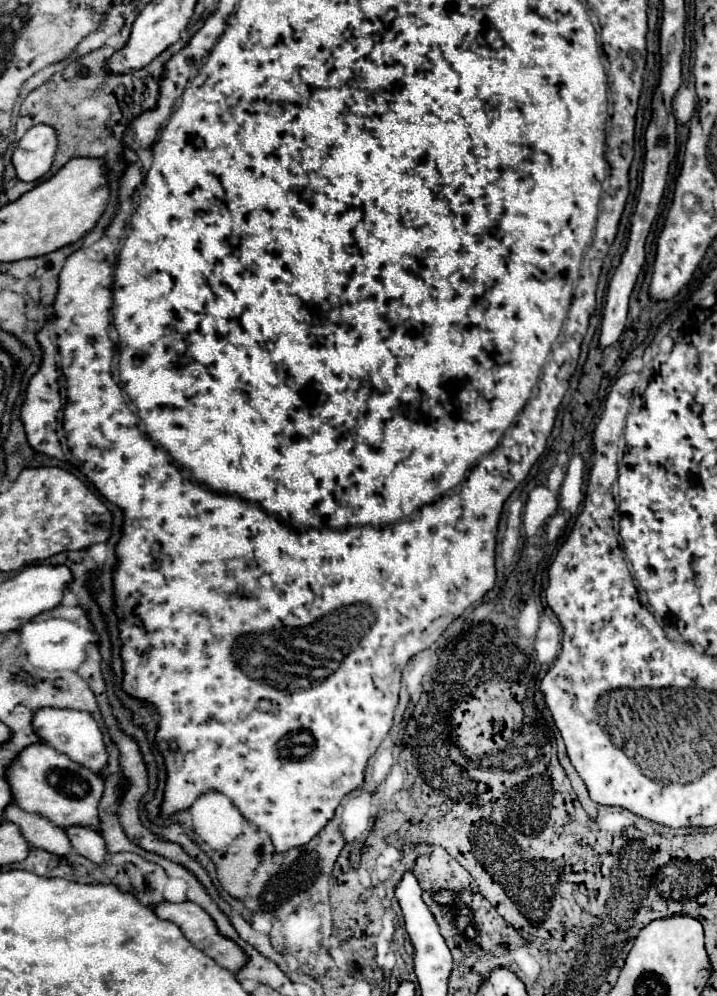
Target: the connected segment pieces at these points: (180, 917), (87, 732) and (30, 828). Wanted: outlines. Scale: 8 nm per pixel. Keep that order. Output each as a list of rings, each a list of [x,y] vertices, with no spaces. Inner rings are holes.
[[[161,901],[161,903],[153,905],[153,911],[155,911],[155,915],[157,915],[159,919],[173,921],[173,923],[183,931],[183,935],[185,935],[199,951],[203,951],[207,957],[211,957],[211,959],[213,959],[217,965],[221,965],[223,969],[235,973],[235,971],[239,971],[239,967],[245,965],[245,955],[243,955],[243,951],[241,951],[233,941],[229,941],[229,939],[225,939],[225,937],[221,937],[221,935],[217,933],[215,923],[211,921],[211,917],[209,917],[199,905],[195,905],[195,903],[191,903],[191,901],[183,901],[183,903]]]
[[[43,707],[33,717],[33,729],[37,737],[45,743],[49,743],[59,753],[67,755],[71,761],[99,773],[107,767],[107,753],[103,743],[103,733],[95,719],[89,713],[75,711],[75,709],[55,709],[55,707]]]
[[[13,803],[5,807],[3,817],[5,821],[13,821],[21,829],[23,837],[31,847],[39,847],[55,855],[67,855],[71,851],[71,843],[65,835],[65,829],[51,825],[47,817],[41,817],[37,813],[27,813]]]

